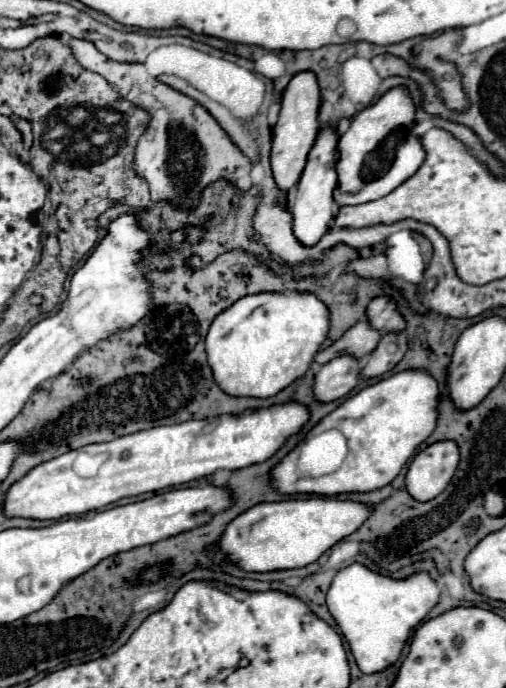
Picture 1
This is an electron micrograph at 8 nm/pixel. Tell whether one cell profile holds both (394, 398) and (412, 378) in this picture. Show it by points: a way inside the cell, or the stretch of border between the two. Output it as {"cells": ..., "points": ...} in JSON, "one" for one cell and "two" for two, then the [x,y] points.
{"cells":"one","points":[[406,398]]}

